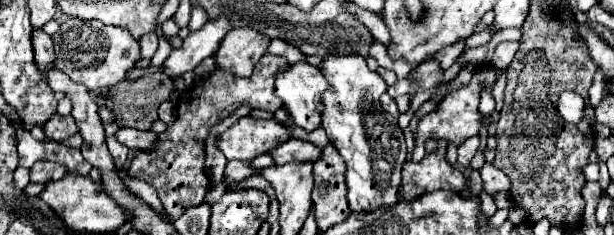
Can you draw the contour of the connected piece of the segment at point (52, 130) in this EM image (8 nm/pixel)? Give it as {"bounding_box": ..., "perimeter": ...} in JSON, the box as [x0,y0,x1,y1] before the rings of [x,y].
{"bounding_box":[43,114,79,140],"perimeter":[[[53,114],[49,118],[49,122],[43,124],[43,132],[47,138],[51,140],[67,140],[69,136],[77,134],[79,128],[75,126],[75,120],[71,116],[61,116],[61,114]]]}

